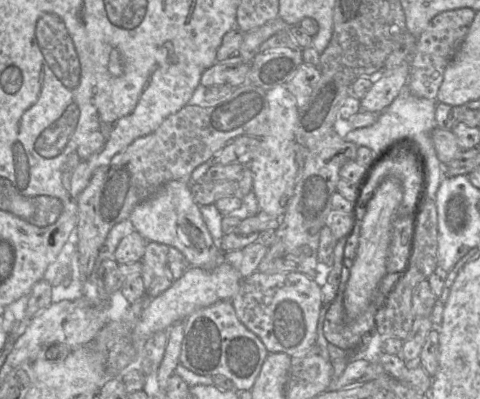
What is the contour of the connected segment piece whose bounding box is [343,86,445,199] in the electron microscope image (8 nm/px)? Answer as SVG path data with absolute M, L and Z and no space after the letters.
M406 86L406 89L396 97L392 104L378 115L378 119L373 125L351 130L343 139L358 147L369 148L375 154L373 158L379 156L388 148L400 148L407 154L412 155L422 178L422 196L433 199L434 192L438 191L445 178L443 164L437 158L431 139L431 133L436 128L436 105L436 100L412 95Z

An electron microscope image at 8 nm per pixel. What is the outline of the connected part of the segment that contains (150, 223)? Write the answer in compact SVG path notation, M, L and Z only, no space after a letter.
M173 180L161 186L149 198L138 204L129 216L135 231L147 241L172 246L179 250L190 267L211 270L222 260L222 253L202 218L200 206L195 203L190 185Z

